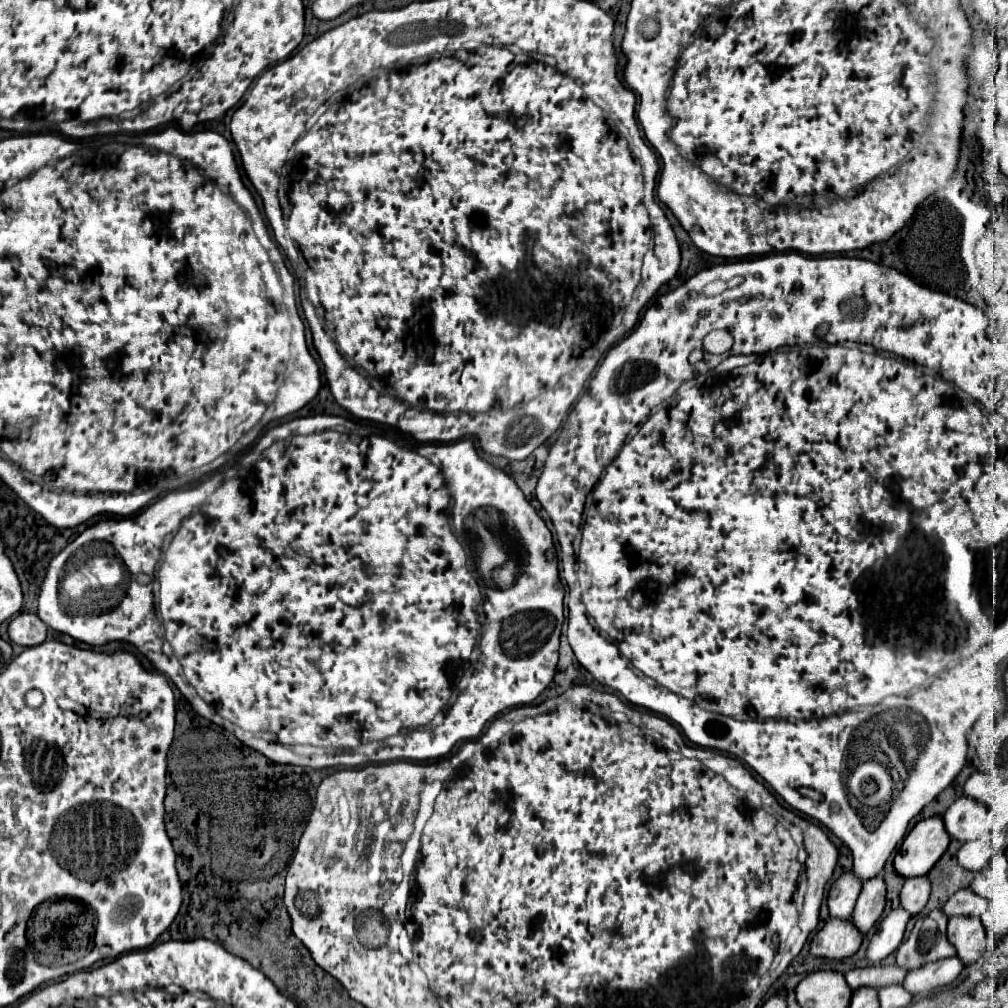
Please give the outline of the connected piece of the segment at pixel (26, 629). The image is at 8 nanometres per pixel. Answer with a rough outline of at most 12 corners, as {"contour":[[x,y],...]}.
{"contour":[[33,613],[9,623],[9,637],[23,647],[45,641],[47,627]]}

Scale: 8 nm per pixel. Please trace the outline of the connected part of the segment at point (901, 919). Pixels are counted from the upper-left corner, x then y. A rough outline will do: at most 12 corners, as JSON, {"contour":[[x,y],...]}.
{"contour":[[901,905],[881,919],[867,957],[883,961],[901,945],[911,915]]}

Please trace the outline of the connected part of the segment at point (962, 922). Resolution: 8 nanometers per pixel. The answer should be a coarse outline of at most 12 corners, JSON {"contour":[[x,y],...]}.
{"contour":[[951,917],[947,935],[965,965],[989,945],[979,917]]}

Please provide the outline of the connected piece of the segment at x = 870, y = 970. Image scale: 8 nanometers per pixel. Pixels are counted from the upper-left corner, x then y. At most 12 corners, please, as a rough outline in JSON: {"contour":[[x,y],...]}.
{"contour":[[869,965],[849,969],[851,989],[901,983],[907,971],[899,965]]}

